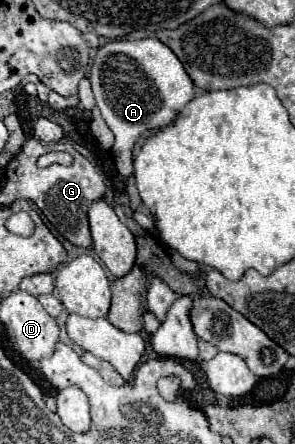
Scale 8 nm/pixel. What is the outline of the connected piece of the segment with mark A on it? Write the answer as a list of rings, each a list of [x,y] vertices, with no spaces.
[[[141,39],[141,41],[111,41],[103,47],[99,47],[95,63],[91,67],[91,89],[97,101],[97,107],[107,123],[107,127],[113,131],[115,135],[115,145],[111,147],[113,159],[115,159],[115,167],[117,171],[127,179],[133,173],[131,167],[131,151],[133,145],[139,141],[139,137],[145,131],[153,131],[153,129],[163,129],[171,123],[175,123],[175,115],[179,115],[179,111],[193,99],[193,81],[187,75],[187,71],[183,69],[181,61],[177,59],[177,55],[159,39]]]

